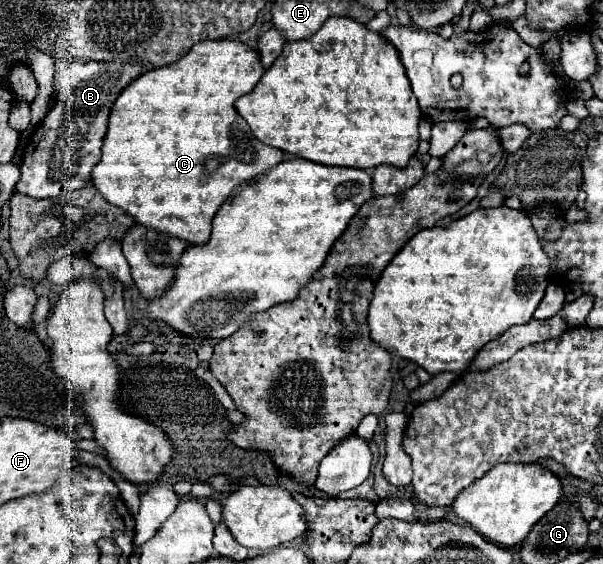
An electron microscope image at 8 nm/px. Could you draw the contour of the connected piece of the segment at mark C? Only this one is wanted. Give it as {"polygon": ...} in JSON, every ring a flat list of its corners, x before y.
{"polygon":[[230,39,202,41,176,63,140,75,122,91,112,107,102,159,92,171,96,189,106,201,122,207,142,225,184,239,190,245,206,243,212,217,228,199,230,191,258,173,276,167,284,159,280,149,268,147,254,135,248,135,248,123,234,109,234,101,252,91,262,75,260,53]]}

